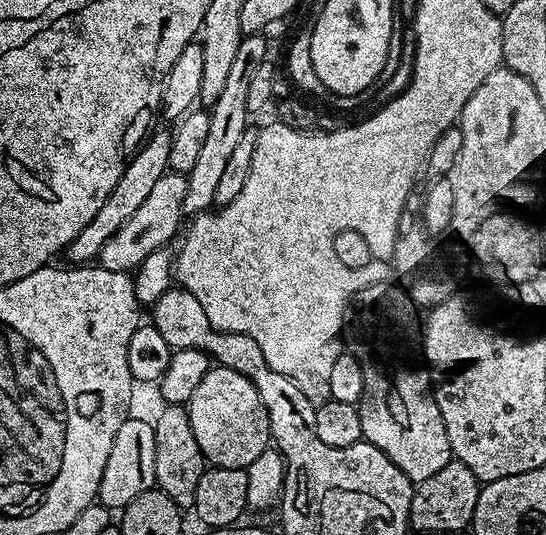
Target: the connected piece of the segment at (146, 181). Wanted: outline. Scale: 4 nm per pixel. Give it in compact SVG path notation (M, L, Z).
M157 130L131 155L131 159L127 161L125 172L121 172L121 180L117 180L117 185L114 186L113 192L109 192L105 204L101 204L101 209L98 210L97 216L93 216L93 220L89 220L89 224L85 224L85 228L81 228L79 235L69 243L65 251L65 257L71 261L68 263L94 263L98 259L105 242L148 199L149 192L155 187L157 180L161 179L163 174L168 173L169 148L171 147L172 135L170 133L166 134L163 130Z

